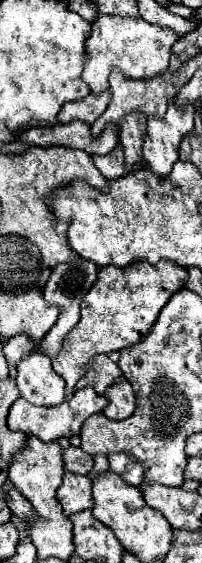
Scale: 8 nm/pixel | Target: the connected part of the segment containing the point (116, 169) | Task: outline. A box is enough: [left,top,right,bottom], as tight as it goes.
[92,144,128,180]

